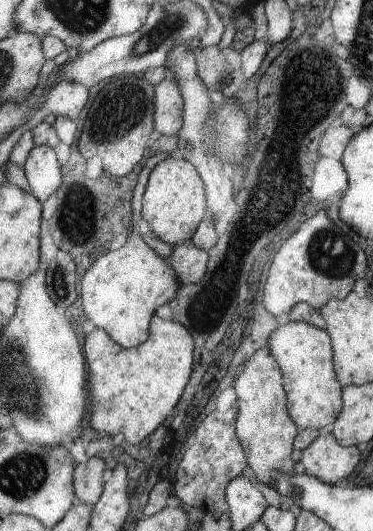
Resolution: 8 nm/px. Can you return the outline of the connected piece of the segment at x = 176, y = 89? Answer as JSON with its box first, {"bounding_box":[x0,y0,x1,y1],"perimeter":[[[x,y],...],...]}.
{"bounding_box":[156,73,186,135],"perimeter":[[[168,73],[162,83],[156,85],[156,131],[160,135],[176,135],[184,129],[184,113],[186,113],[186,97],[180,89],[176,75]]]}

